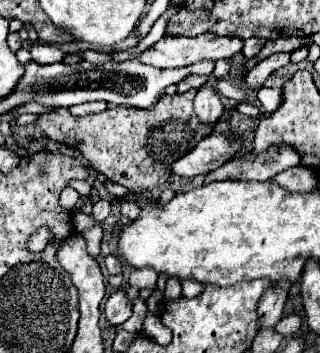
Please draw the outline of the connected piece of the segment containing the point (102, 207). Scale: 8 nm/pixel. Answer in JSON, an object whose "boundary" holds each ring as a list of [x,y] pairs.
{"boundary":[[[99,199],[99,201],[93,205],[93,217],[95,217],[99,223],[105,221],[105,217],[109,215],[109,211],[111,211],[111,203],[109,203],[107,199]]]}

